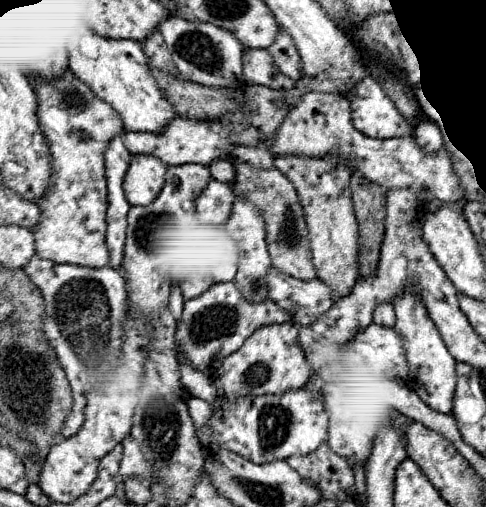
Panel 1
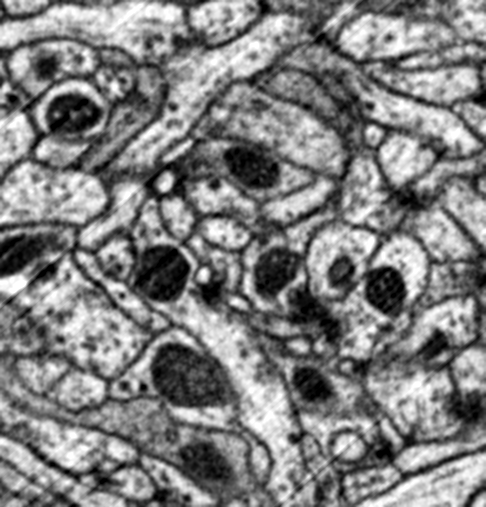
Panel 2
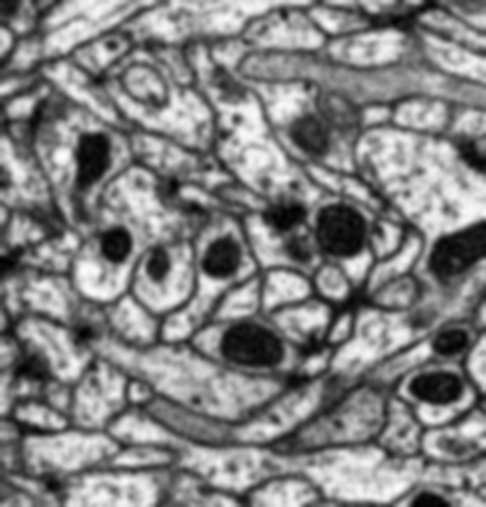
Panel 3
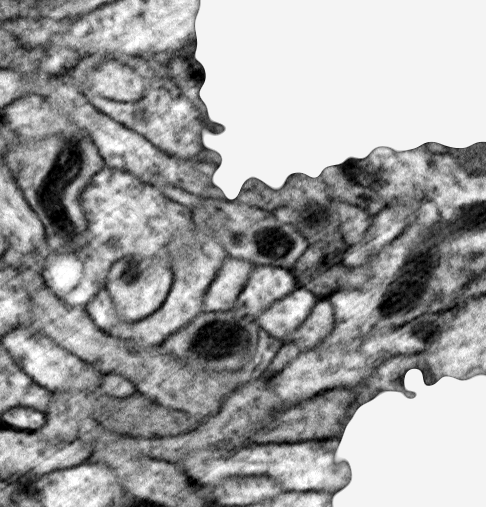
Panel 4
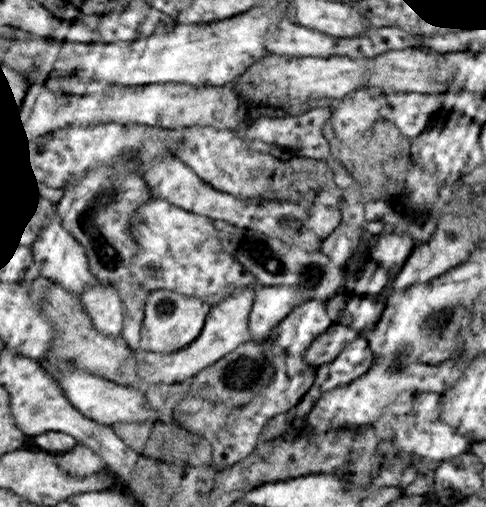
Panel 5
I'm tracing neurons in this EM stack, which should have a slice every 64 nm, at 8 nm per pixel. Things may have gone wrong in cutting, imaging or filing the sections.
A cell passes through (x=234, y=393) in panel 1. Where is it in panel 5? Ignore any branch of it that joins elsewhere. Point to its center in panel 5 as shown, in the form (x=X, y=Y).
(x=170, y=322)

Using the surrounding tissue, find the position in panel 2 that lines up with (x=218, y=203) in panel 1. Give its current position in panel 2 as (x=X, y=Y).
(x=180, y=207)

